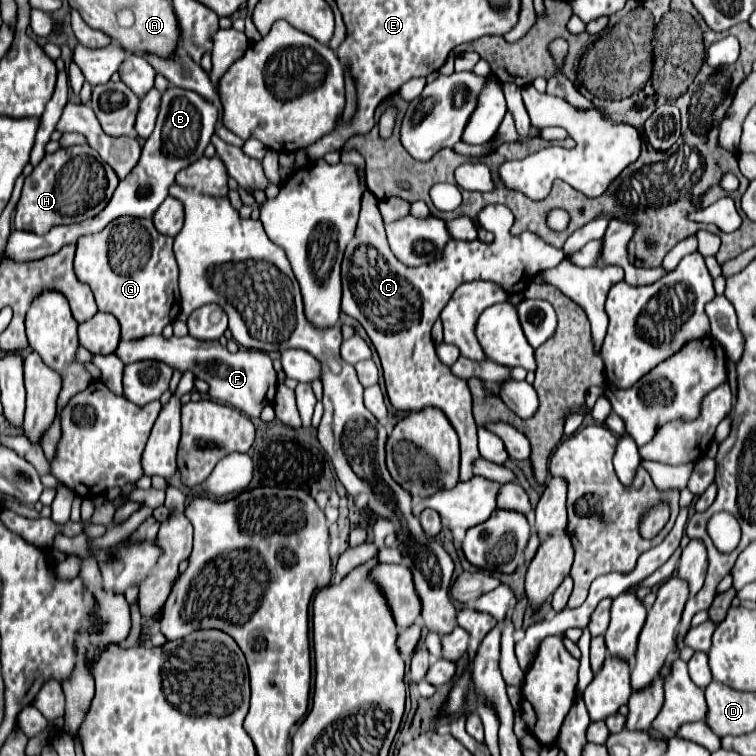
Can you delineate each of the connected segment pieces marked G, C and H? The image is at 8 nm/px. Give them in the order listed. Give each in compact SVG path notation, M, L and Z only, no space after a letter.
M118 217L100 233L78 239L74 271L88 283L98 309L112 313L122 327L124 339L160 335L180 313L178 265L172 253L172 237L156 231L152 219Z
M366 189L362 195L362 211L360 211L354 239L348 243L348 249L346 249L344 261L342 261L342 311L346 315L354 317L366 329L370 341L374 343L374 347L380 355L388 397L396 409L418 411L424 407L438 407L446 413L448 421L452 423L452 427L456 429L456 433L460 437L460 451L462 451L460 481L470 481L474 477L472 461L476 461L476 457L480 457L480 451L476 449L476 423L472 417L472 397L470 397L466 381L458 379L450 371L450 367L446 367L438 359L432 337L430 337L430 329L458 285L462 285L466 281L474 281L474 279L484 279L484 281L500 283L510 295L522 293L528 287L528 283L536 277L536 273L556 267L566 257L566 253L548 245L540 235L536 235L532 231L524 231L522 235L508 233L508 235L496 237L492 243L482 243L478 239L470 241L470 243L468 241L452 241L444 253L446 255L440 261L434 261L434 263L422 265L422 267L406 267L404 263L396 261L394 253L388 249L388 241L386 241L386 233L384 233L384 219L380 217L378 199Z
M90 145L58 149L56 153L46 155L34 167L34 173L26 177L22 197L14 213L14 227L44 235L54 225L76 223L92 215L98 215L108 205L116 185L118 175L106 161L100 159L100 155Z

